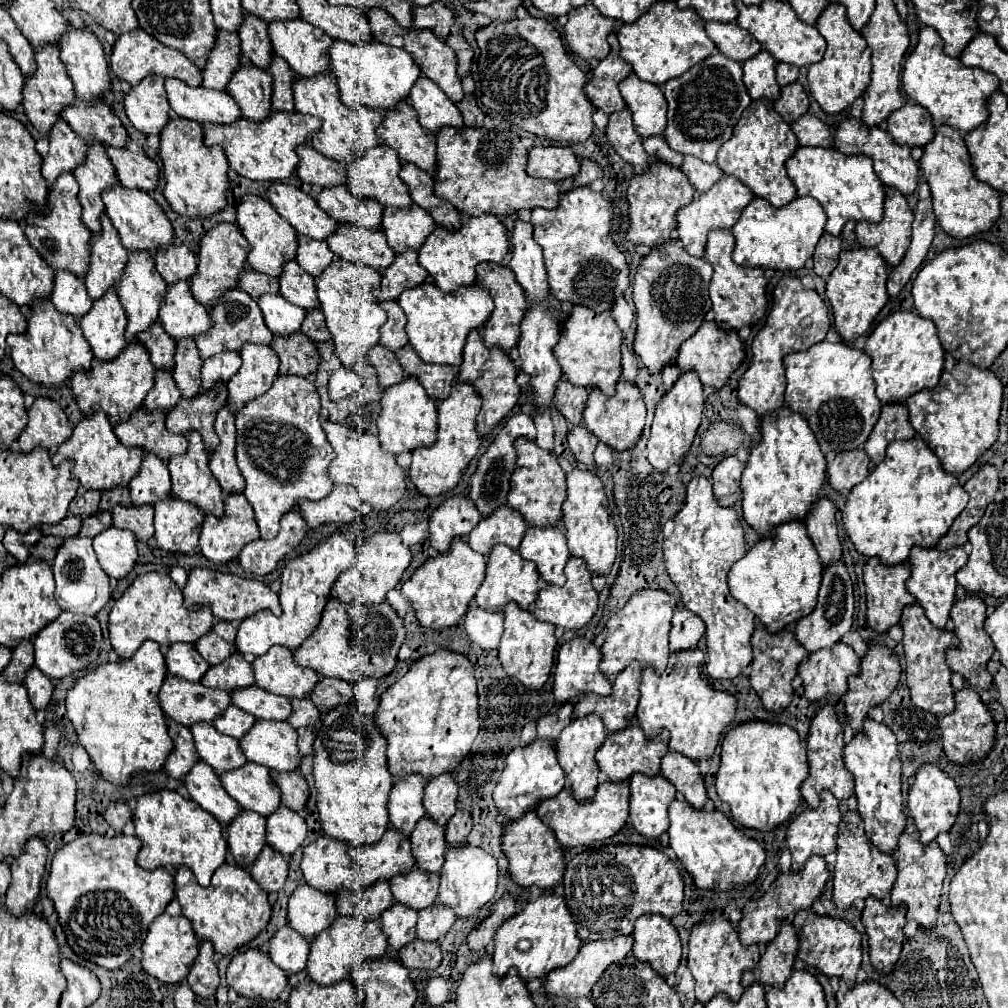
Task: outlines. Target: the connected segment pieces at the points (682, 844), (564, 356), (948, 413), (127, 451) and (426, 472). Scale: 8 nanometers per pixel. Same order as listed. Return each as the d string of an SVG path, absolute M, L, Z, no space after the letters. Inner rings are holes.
M673 800L669 806L669 820L669 846L691 874L697 888L727 892L737 886L749 886L757 880L759 868L765 862L765 850L755 840L739 832L739 828L735 828L721 812L695 810L689 808L685 800Z
M573 306L553 354L563 368L565 380L583 388L597 386L605 396L613 396L615 384L621 376L621 342L623 332L619 332L619 326L609 312L595 314L585 306Z
M957 361L952 371L943 372L939 386L909 396L905 404L909 408L911 426L937 454L943 470L959 476L997 442L1001 402L1003 384L991 370L979 370L969 362Z
M95 412L93 416L81 418L75 424L73 436L65 444L61 444L61 448L57 448L51 462L59 466L63 460L71 460L73 462L71 476L77 478L85 490L103 492L103 490L129 486L129 482L139 474L143 456L145 454L141 452L141 448L125 448L117 440L105 412Z
M453 384L453 392L447 400L441 400L439 404L439 438L429 448L419 448L413 452L413 464L409 470L409 478L423 496L439 496L451 492L463 470L469 466L469 462L479 452L479 434L477 434L477 414L481 408L481 398L471 388L471 384Z

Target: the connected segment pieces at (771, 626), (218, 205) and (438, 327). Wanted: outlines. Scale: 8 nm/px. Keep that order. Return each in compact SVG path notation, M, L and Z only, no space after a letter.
M789 522L781 524L769 540L757 542L743 560L733 564L729 572L729 592L765 624L767 632L779 632L815 610L821 574L823 568L813 542L807 538L805 526Z
M171 118L161 134L159 156L167 182L163 194L175 214L183 218L207 218L227 206L227 190L231 188L227 156L221 146L203 144L203 128L197 122Z
M421 284L417 288L409 288L399 296L399 306L407 314L407 336L411 348L423 362L449 364L459 366L465 340L471 330L481 330L489 320L495 304L491 296L481 288L481 284L473 284L473 288L461 288L461 292L445 294L435 284Z

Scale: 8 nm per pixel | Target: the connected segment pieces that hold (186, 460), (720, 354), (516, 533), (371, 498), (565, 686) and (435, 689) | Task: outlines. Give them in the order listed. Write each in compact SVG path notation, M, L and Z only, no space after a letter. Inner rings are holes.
M189 432L189 450L185 456L173 456L175 460L169 460L169 472L171 472L171 482L173 482L173 496L179 500L185 500L193 506L197 506L199 510L203 510L205 514L213 514L213 516L223 516L223 492L215 480L215 476L209 470L209 460L207 460L207 452L201 444L201 436L197 436L197 432Z
M705 322L693 334L693 338L689 338L689 340L685 340L685 344L681 344L677 366L681 372L697 372L703 386L719 390L727 384L727 380L739 368L739 364L743 360L745 360L745 350L743 350L743 344L741 344L737 332L725 332L719 328L719 324Z
M503 506L493 516L481 520L481 524L477 524L477 528L473 528L469 534L467 542L475 552L483 556L487 556L495 544L505 544L517 550L525 536L525 530L527 524L523 516L517 510Z
M329 420L323 422L323 430L327 434L327 440L331 442L333 450L337 452L337 460L333 460L333 464L329 466L331 472L331 480L333 480L333 488L337 484L349 484L353 486L361 500L371 504L377 512L381 510L389 510L393 504L397 504L407 486L405 486L405 472L397 466L395 456L389 452L381 450L381 444L375 436L371 434L355 434L349 426L345 424L333 424Z
M575 638L571 642L565 642L559 648L555 676L553 676L555 704L567 704L567 702L571 702L571 696L581 696L585 692L593 692L593 694L599 694L599 696L609 696L611 694L611 684L609 684L609 680L605 680L605 676L601 676L599 662L601 662L601 648L597 648L591 640Z
M447 650L421 658L381 696L375 724L387 740L387 764L395 778L421 774L431 780L455 772L479 734L479 700L471 662Z

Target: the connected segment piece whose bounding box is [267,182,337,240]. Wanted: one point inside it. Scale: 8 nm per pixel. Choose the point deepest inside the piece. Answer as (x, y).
(301, 211)

